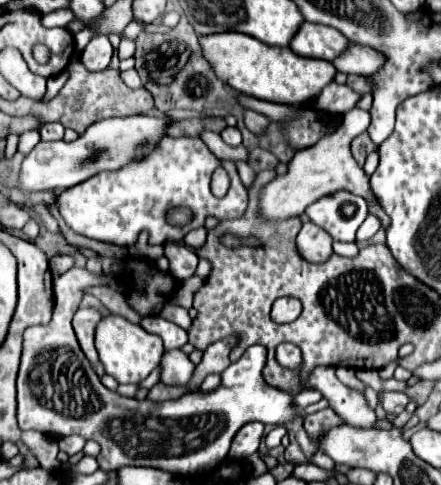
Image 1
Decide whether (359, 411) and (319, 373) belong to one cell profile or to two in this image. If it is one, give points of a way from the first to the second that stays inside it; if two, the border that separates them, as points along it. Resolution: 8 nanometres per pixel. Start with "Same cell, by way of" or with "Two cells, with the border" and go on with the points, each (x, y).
Same cell, by way of (340, 407)

